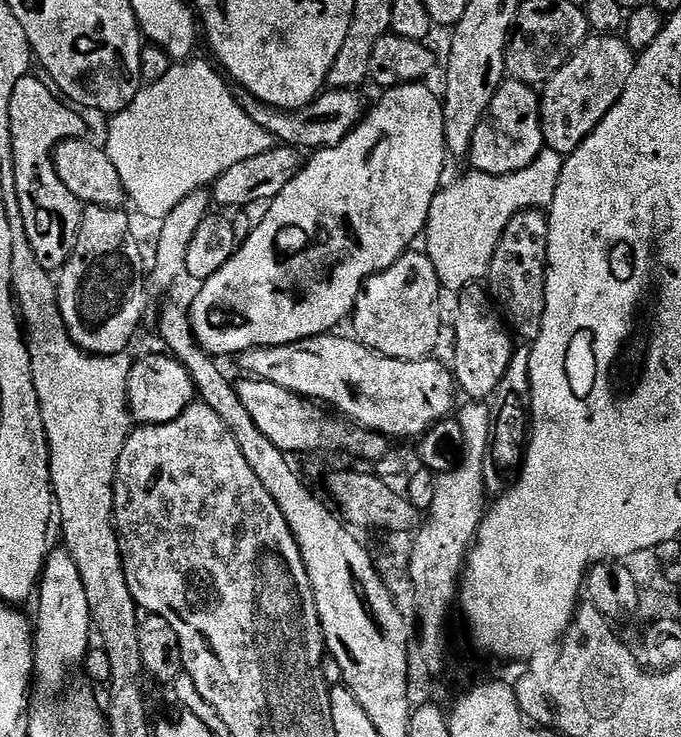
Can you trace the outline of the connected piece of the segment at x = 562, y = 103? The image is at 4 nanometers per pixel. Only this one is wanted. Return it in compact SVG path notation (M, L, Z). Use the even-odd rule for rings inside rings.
M594 34L584 40L558 74L551 77L540 94L543 141L556 153L567 156L595 130L598 122L616 104L636 65L636 52L625 37Z

